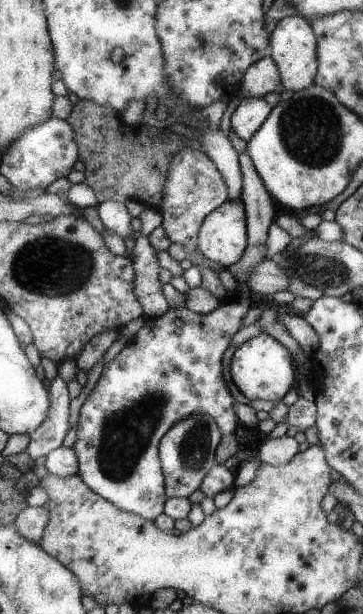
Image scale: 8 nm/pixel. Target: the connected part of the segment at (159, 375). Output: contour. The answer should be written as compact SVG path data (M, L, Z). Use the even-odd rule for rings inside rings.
M246 150L238 155L238 164L242 172L240 202L246 214L246 249L234 264L225 269L233 275L236 282L234 298L221 301L213 311L204 315L196 314L186 307L168 307L160 316L144 319L142 327L133 339L123 346L107 367L101 370L93 389L83 399L85 402L79 408L76 440L72 444L78 461L78 476L96 494L118 506L119 509L140 515L152 522L162 512L167 498L157 445L170 427L195 412L212 417L221 435L235 433L235 429L240 425L233 411L235 401L229 394L221 374L223 373L221 355L230 345L231 336L241 327L243 316L250 307L250 289L245 281L251 270L265 259L265 239L267 239L267 229L274 221L275 209L273 209L274 201L263 185L262 178L258 176Z

